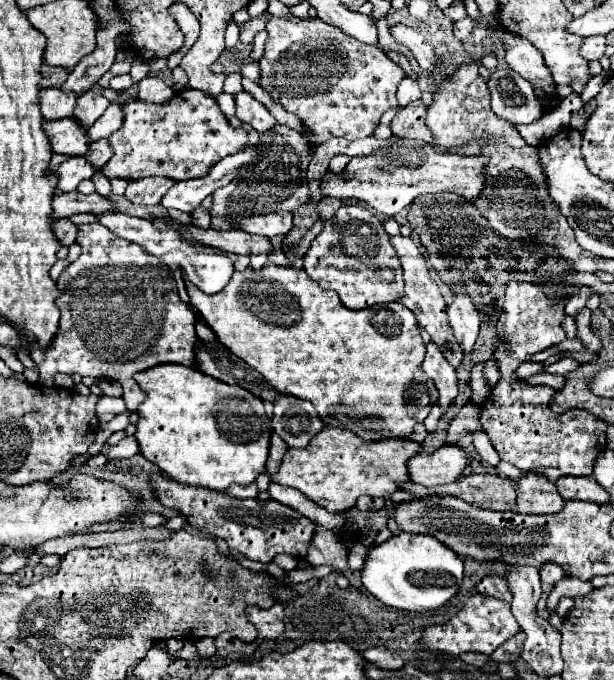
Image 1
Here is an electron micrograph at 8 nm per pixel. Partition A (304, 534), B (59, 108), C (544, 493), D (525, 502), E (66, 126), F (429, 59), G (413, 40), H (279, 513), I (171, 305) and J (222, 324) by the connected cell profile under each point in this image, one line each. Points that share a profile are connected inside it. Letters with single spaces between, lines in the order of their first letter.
A H
B
C D
E
F G
I
J

